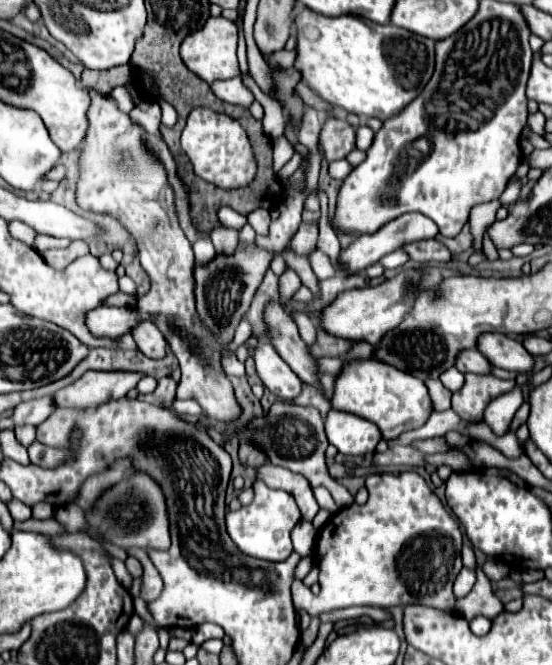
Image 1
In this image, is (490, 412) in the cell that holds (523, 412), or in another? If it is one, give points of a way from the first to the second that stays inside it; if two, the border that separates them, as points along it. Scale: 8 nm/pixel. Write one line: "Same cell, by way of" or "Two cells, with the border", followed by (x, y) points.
Two cells, with the border (510, 432), (513, 418), (515, 417), (515, 414), (517, 413), (521, 405), (524, 403), (524, 401)

